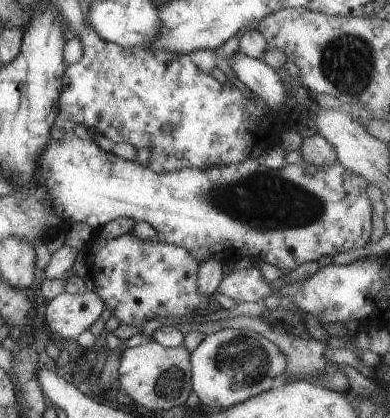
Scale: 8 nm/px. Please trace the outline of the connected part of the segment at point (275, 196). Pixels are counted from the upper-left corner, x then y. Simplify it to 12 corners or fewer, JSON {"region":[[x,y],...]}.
{"region":[[69,133],[24,190],[147,222],[200,264],[361,248],[364,177],[304,160],[156,174]]}

